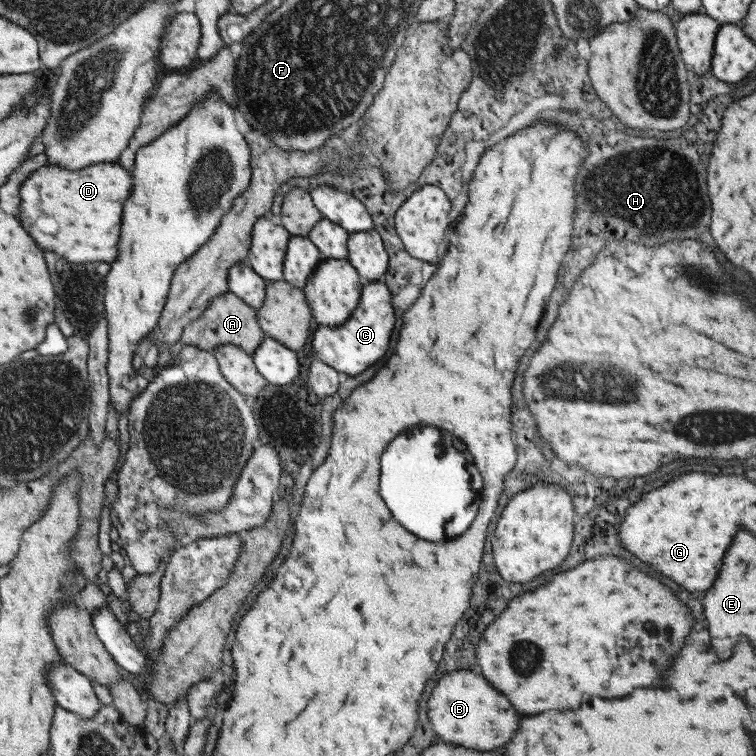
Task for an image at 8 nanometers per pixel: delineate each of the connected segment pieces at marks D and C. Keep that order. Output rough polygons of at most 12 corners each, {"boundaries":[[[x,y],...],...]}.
{"boundaries":[[[47,164],[22,224],[68,262],[114,262],[134,177]],[[364,282],[342,326],[318,326],[315,358],[345,379],[390,350],[392,292]]]}

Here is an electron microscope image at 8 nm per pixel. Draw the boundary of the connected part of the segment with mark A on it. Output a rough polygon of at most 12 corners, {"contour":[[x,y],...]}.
{"contour":[[233,292],[186,327],[179,342],[252,355],[266,336],[257,310]]}

